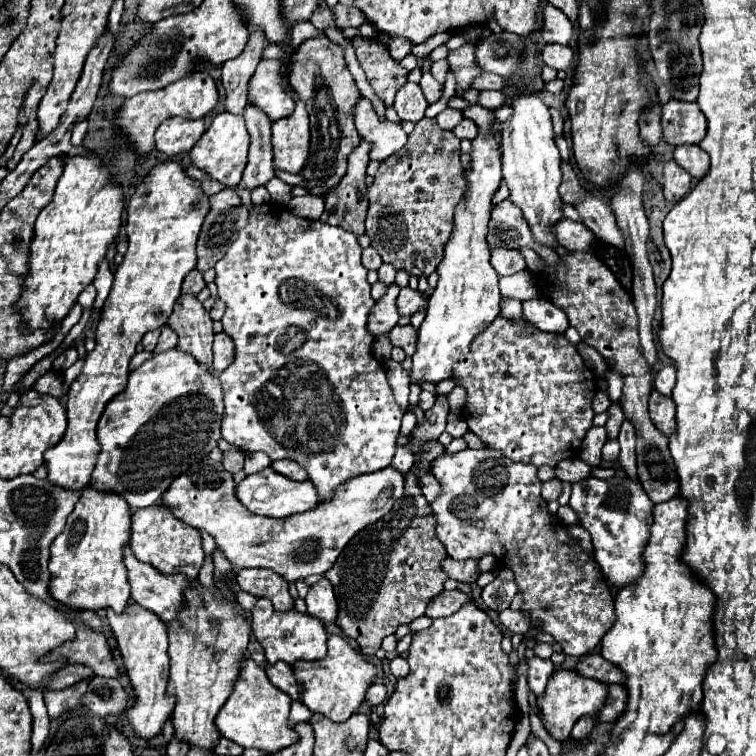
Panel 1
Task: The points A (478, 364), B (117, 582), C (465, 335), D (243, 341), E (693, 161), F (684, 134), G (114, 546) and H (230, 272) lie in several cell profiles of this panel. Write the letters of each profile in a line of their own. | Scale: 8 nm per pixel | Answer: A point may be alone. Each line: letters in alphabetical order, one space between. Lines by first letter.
A
B G
C
D H
E
F

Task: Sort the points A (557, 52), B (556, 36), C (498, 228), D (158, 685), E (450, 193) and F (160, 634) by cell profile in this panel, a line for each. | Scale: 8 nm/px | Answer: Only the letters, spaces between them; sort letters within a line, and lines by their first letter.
A
B
C
D F
E

